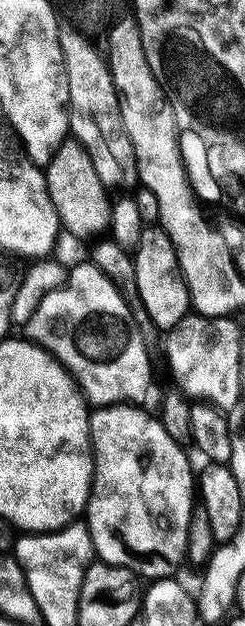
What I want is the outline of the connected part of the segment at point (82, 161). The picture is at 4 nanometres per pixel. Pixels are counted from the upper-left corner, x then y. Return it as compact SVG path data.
M73 137L65 138L44 168L44 173L47 193L51 193L51 205L55 205L66 232L92 237L108 232L111 195L105 183L99 181L99 173L95 173L95 165L91 165L91 157L82 143Z

